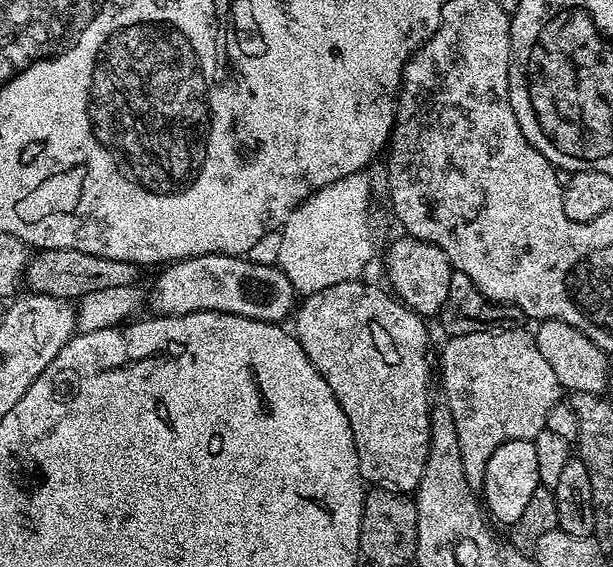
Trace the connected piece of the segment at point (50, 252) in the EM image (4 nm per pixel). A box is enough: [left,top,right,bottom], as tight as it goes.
[25,249,137,302]

